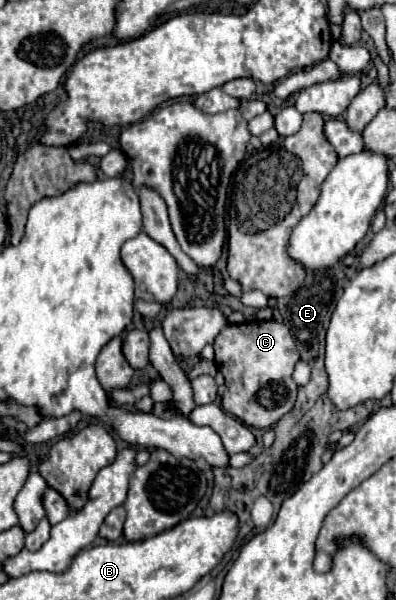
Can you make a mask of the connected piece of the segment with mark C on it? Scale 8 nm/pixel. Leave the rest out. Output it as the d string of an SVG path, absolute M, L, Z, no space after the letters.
M243 322L227 324L213 342L215 364L225 376L227 392L223 408L253 428L271 428L295 404L295 382L291 378L299 350L283 322Z

